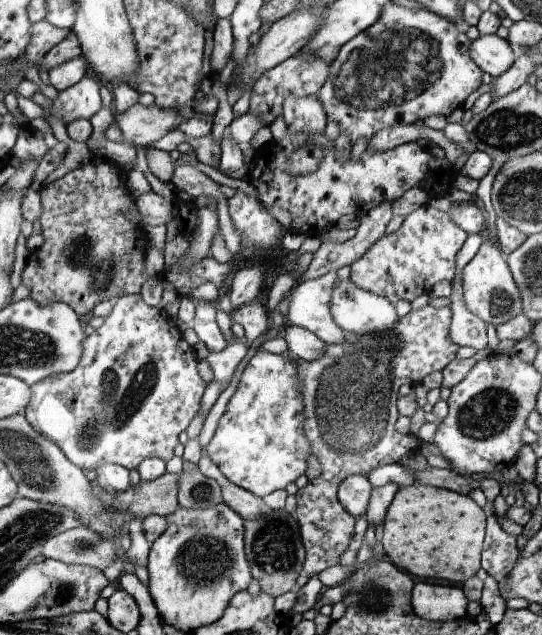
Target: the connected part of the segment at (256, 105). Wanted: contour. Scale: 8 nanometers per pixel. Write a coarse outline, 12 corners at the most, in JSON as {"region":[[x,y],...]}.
{"region":[[312,53],[285,59],[251,89],[248,113],[264,126],[283,114],[287,93],[317,95],[329,64]]}

